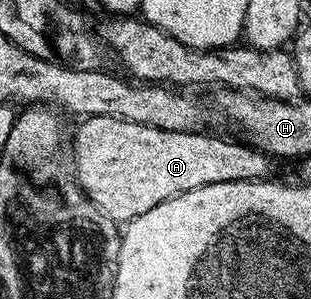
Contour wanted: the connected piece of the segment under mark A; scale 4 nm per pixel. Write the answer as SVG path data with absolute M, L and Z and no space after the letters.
M89 116L75 132L75 168L77 183L88 200L92 200L101 211L116 222L130 222L141 214L153 210L161 202L174 196L197 190L210 184L245 182L246 180L267 180L275 172L276 157L260 148L253 148L246 142L222 140L205 132L174 132L161 130L148 124L125 122L121 118Z

